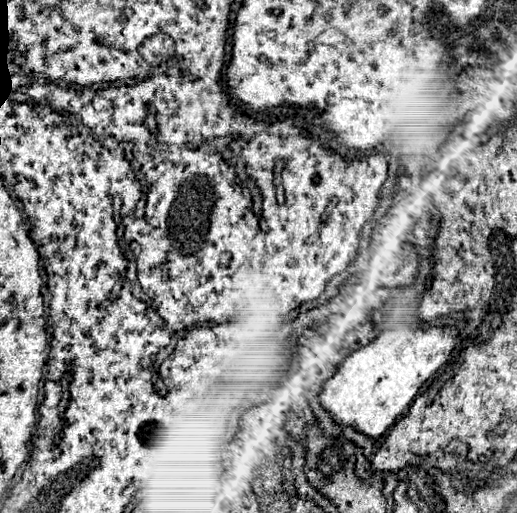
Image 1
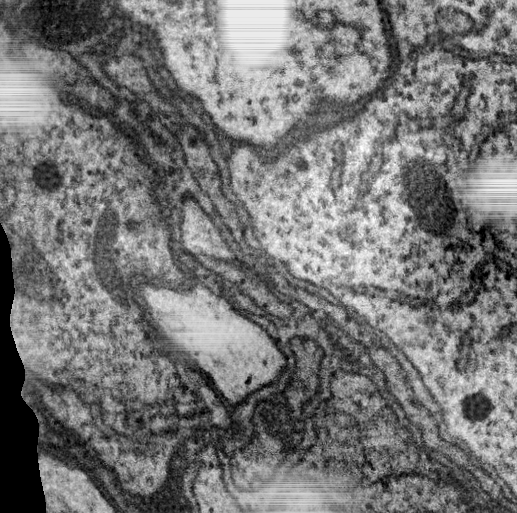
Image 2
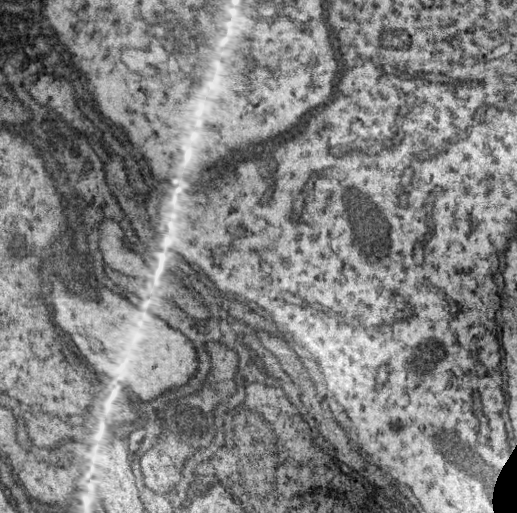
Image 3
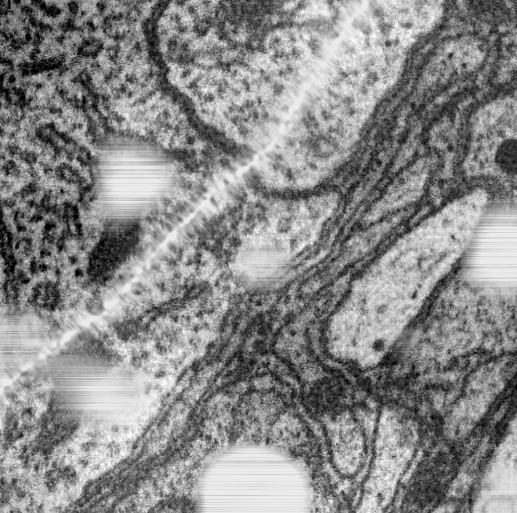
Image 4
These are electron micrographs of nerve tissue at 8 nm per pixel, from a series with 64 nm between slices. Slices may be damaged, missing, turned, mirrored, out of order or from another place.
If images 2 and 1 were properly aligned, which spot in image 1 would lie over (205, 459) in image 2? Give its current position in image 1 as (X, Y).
(414, 488)

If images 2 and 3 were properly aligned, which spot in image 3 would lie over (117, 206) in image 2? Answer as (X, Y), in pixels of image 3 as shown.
(43, 223)

